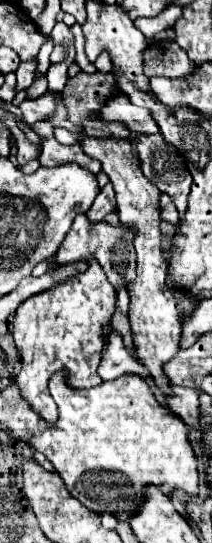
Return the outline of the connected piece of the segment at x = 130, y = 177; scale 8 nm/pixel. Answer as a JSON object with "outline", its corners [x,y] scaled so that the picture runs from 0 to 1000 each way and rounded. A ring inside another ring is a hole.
{"outline":[[[396,250],[377,258],[377,269],[396,284],[453,291],[481,302],[481,313],[509,320],[538,350],[547,350],[547,383],[557,398],[585,420],[613,420],[642,427],[632,435],[632,457],[642,457],[642,516],[632,523],[604,523],[613,541],[613,604],[623,622],[642,637],[642,652],[660,667],[708,681],[726,692],[736,711],[764,718],[764,726],[792,726],[811,707],[792,692],[764,685],[764,670],[783,663],[811,663],[821,652],[849,645],[849,611],[858,597],[840,589],[840,567],[830,549],[783,530],[783,475],[764,460],[764,431],[755,431],[755,387],[745,387],[745,365],[755,350],[670,320],[660,298],[623,284],[613,254],[528,258],[528,254],[443,254]]]}

